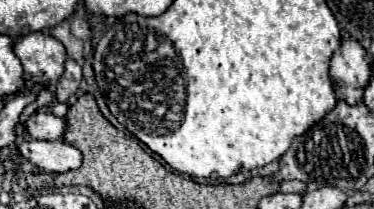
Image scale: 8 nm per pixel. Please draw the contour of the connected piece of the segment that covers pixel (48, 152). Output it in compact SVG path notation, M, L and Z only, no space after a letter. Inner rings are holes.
M24 140L20 154L46 172L68 172L82 164L82 152L60 140Z

